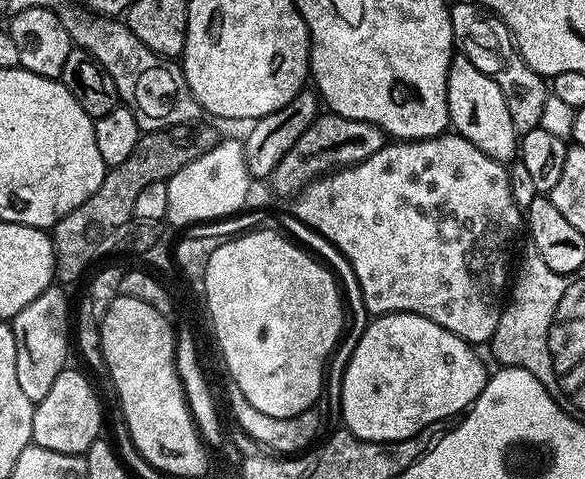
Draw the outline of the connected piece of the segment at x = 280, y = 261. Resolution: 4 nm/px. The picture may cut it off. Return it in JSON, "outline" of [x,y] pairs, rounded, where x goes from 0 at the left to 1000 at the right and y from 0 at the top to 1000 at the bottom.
{"outline":[[[431,478],[424,489],[410,489],[393,505],[383,505],[368,526],[361,526],[361,543],[354,543],[350,597],[352,626],[357,637],[359,664],[366,676],[366,697],[378,729],[385,766],[391,772],[402,802],[409,806],[409,825],[414,833],[436,843],[443,860],[456,860],[456,868],[504,868],[511,860],[530,854],[540,831],[549,823],[549,787],[556,781],[556,754],[576,714],[576,704],[586,697],[590,676],[590,641],[583,637],[583,612],[576,608],[573,585],[556,553],[542,545],[533,528],[513,522],[501,505],[492,505],[475,482]]]}

